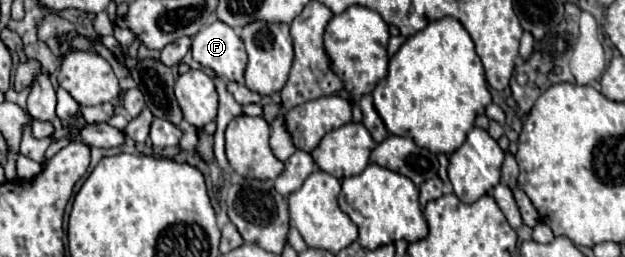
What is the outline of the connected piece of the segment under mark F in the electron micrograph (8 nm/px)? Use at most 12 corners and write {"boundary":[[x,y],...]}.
{"boundary":[[221,20],[193,36],[193,60],[243,82],[247,52]]}

